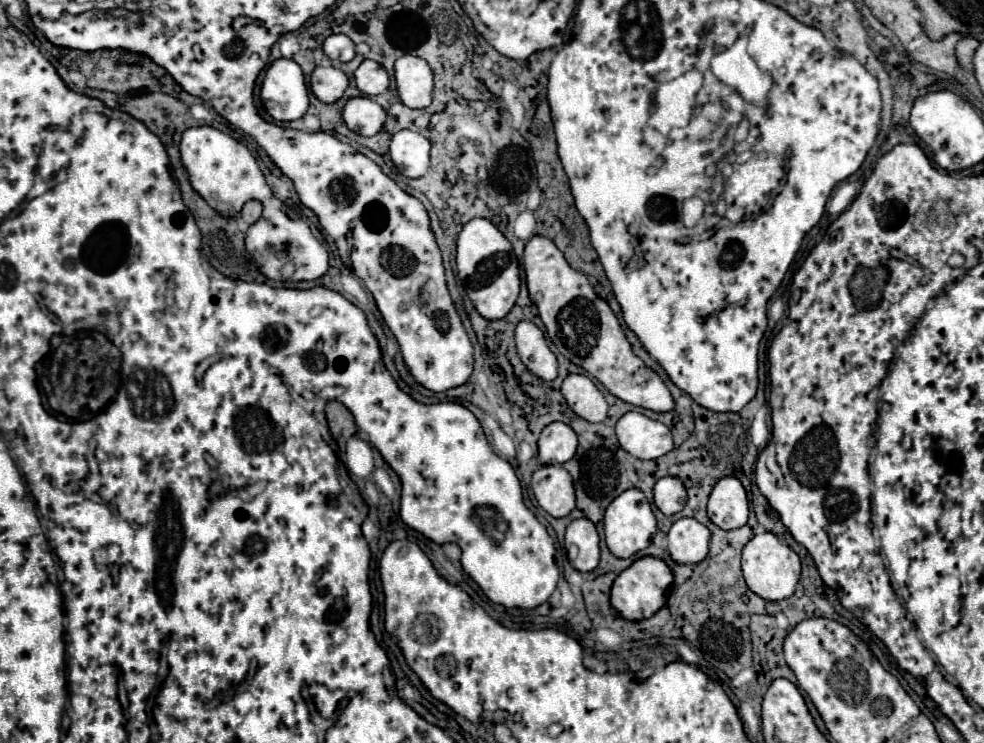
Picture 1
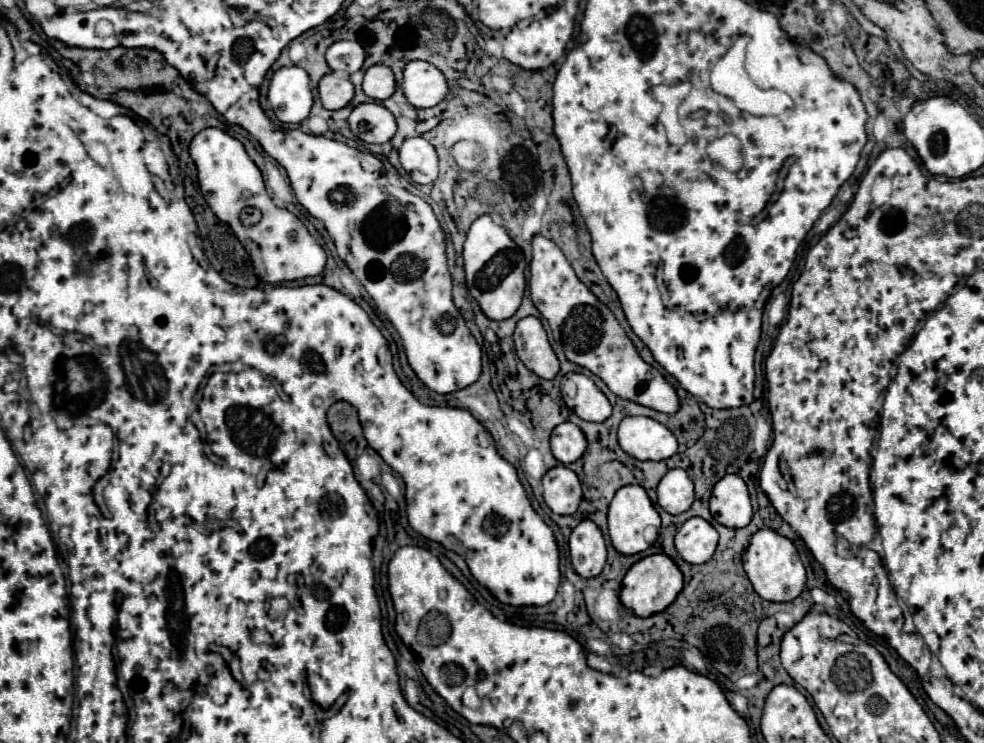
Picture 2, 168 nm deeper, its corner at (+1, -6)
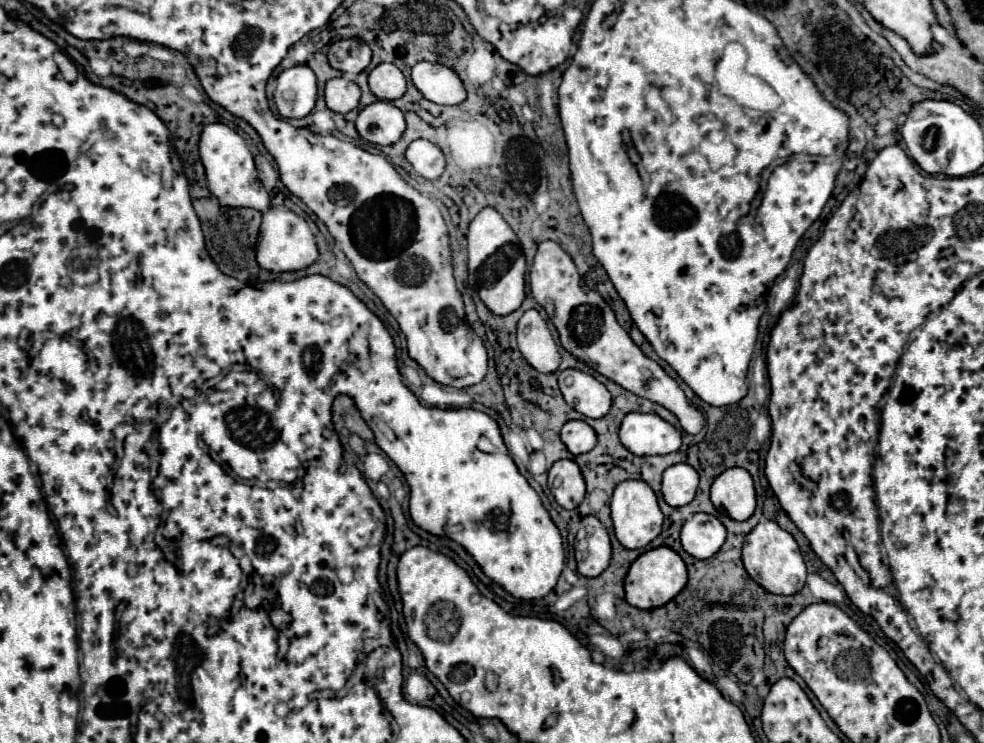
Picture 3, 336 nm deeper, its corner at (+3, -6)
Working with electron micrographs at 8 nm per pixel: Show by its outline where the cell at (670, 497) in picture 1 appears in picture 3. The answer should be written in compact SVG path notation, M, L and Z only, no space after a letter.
M674 464L666 468L662 478L662 494L670 506L686 506L694 500L698 488L698 472L690 464Z

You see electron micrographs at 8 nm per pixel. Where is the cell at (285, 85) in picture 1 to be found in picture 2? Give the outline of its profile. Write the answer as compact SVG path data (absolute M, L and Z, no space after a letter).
M300 66L276 70L268 88L268 102L280 122L292 124L308 118L314 100L306 70Z

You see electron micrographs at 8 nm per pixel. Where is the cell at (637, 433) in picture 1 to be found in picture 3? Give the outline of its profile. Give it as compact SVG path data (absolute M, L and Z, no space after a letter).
M628 414L620 426L622 444L636 456L654 456L676 452L682 434L658 414Z

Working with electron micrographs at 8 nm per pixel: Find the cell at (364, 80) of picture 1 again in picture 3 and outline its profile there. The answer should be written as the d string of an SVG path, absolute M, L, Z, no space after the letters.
M378 64L370 72L368 82L380 100L396 100L406 92L406 78L394 64Z

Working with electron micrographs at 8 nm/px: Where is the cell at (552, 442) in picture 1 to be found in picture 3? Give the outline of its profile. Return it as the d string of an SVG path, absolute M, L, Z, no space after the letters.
M570 420L562 428L562 442L572 454L584 454L596 446L596 432L582 420Z

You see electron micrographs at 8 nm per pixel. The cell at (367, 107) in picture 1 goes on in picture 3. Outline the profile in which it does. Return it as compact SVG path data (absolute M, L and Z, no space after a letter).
M378 100L366 106L358 114L356 128L364 140L386 146L386 144L396 144L402 138L406 130L406 122L402 110L398 110L390 102Z

